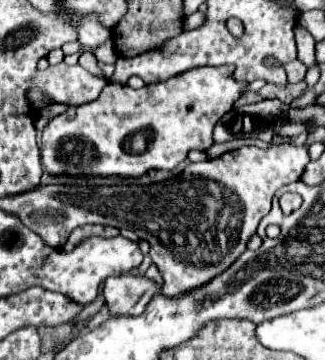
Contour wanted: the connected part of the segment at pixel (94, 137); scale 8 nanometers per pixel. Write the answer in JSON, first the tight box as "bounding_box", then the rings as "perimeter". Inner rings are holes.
{"bounding_box":[42,65,248,177],"perimeter":[[[226,65],[226,67],[198,67],[198,69],[192,69],[192,71],[186,71],[186,73],[178,75],[178,77],[172,77],[170,81],[154,83],[154,85],[144,85],[142,89],[132,89],[132,87],[120,85],[120,83],[108,83],[102,89],[102,93],[100,93],[98,99],[90,101],[88,105],[68,107],[62,115],[56,115],[56,117],[52,117],[48,121],[48,125],[42,131],[42,165],[48,171],[54,171],[54,173],[58,173],[58,171],[70,171],[74,175],[122,175],[122,177],[140,177],[140,175],[144,175],[150,169],[174,169],[180,161],[186,159],[186,155],[188,155],[190,149],[206,151],[212,145],[212,129],[214,129],[214,125],[220,121],[222,115],[226,115],[232,109],[232,103],[236,99],[240,99],[242,89],[248,83],[234,81],[232,79],[232,71],[234,71],[232,65]]]}

